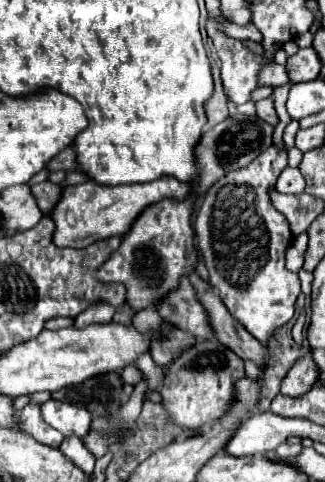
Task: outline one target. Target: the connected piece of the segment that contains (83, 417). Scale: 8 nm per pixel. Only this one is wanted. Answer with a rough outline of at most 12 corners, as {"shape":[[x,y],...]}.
{"shape":[[50,398],[40,404],[44,422],[64,436],[84,438],[92,414]]}

